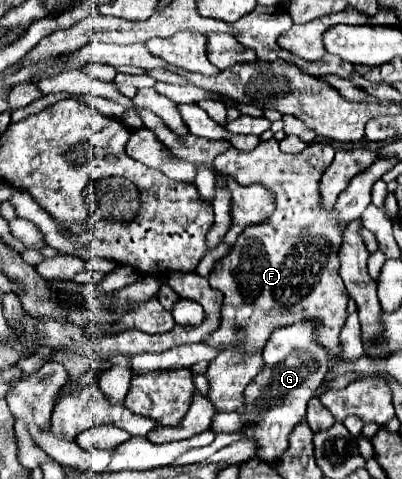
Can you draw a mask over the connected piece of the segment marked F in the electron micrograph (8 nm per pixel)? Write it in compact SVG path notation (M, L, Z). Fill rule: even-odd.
M271 138L267 142L259 142L259 146L251 152L229 148L227 152L219 154L213 160L217 174L227 174L229 178L237 180L241 186L263 184L263 186L271 188L277 194L277 208L261 224L247 228L237 238L231 254L225 260L219 260L219 268L209 274L211 286L221 290L225 294L225 300L223 300L221 324L211 336L205 338L205 344L213 346L217 350L239 346L237 328L241 328L241 330L245 330L243 348L247 354L253 354L253 352L261 352L265 348L273 330L295 324L295 322L313 320L313 322L317 322L313 338L317 340L317 344L321 344L327 350L329 360L339 360L343 356L339 334L347 320L347 302L349 302L349 294L345 292L343 280L339 276L339 248L343 244L343 236L337 228L337 212L323 210L319 206L321 204L319 180L321 180L325 168L331 164L331 160L317 160L317 150L319 150L317 146L319 144L307 146L303 152L287 156L275 146L275 138ZM277 298L297 298L297 302L291 306L283 306L281 302L277 302Z

